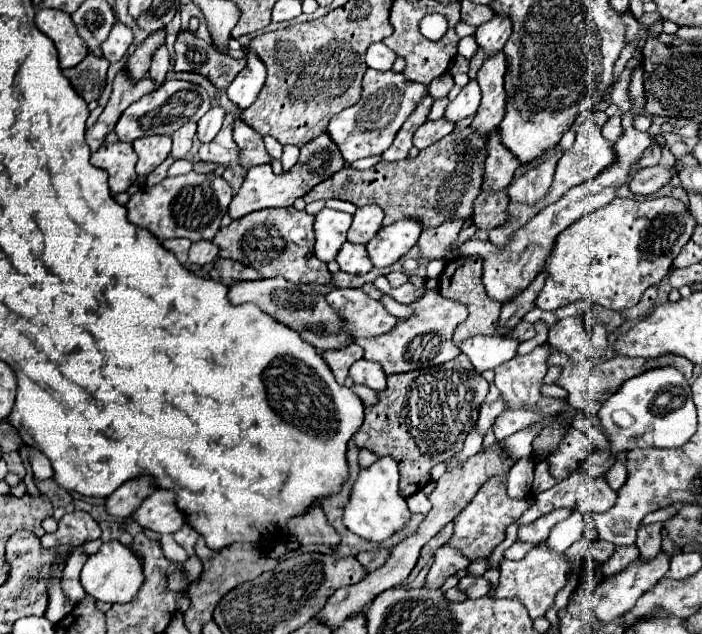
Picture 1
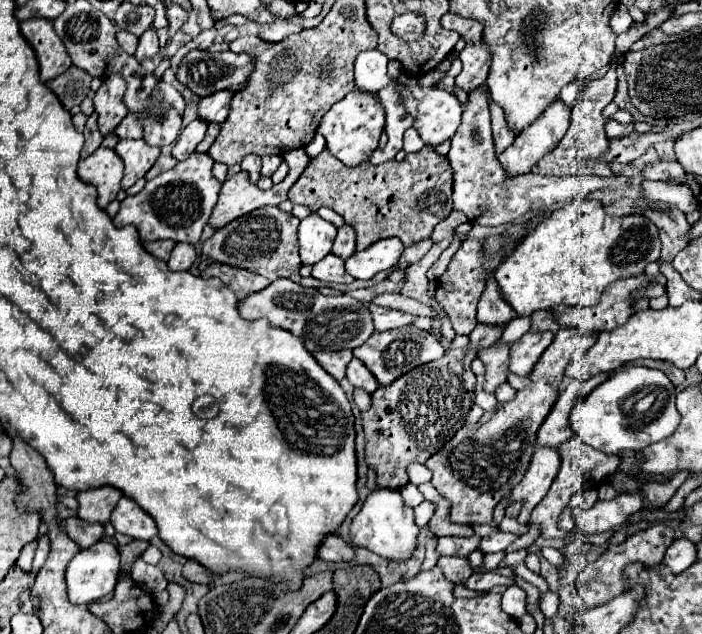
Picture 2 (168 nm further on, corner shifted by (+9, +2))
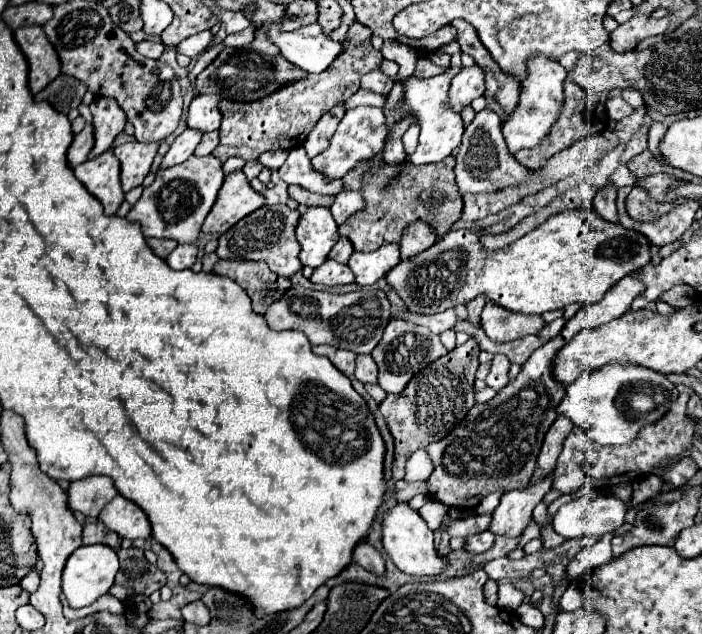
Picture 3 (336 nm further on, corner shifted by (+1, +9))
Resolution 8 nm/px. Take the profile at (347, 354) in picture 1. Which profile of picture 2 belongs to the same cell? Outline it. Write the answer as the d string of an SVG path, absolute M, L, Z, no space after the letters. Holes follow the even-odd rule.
M315 351L313 357L319 361L319 365L333 375L337 381L341 381L345 377L345 369L349 365L349 361L353 359L351 351Z

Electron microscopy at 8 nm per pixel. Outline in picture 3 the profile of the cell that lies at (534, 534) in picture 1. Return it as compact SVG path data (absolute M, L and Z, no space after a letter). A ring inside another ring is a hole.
M485 530L481 534L469 536L467 544L465 544L465 550L471 552L471 554L483 554L483 552L491 550L493 544L495 544L495 534L491 530Z

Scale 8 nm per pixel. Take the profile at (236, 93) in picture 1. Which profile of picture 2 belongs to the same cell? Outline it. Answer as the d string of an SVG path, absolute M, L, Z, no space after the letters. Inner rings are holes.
M231 91L213 93L211 97L203 97L197 103L197 117L205 123L223 123L229 113L229 103L233 99Z

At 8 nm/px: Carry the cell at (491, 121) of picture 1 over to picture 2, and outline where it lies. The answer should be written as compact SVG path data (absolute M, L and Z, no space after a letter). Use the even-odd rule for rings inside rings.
M481 85L469 93L469 103L463 111L463 121L451 139L451 151L447 155L453 171L453 209L465 213L471 223L479 225L501 225L523 217L527 211L545 211L561 201L571 201L587 195L605 185L627 187L625 177L539 177L535 173L525 173L523 177L507 177L497 161L493 139L491 139L491 119L489 119L489 93Z

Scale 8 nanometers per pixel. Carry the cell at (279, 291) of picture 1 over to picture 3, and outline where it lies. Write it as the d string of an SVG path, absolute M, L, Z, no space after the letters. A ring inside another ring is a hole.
M291 286L279 300L275 300L267 312L265 320L273 330L299 330L313 346L331 344L355 354L369 354L391 318L391 304L385 290L361 288L349 294L333 294L325 290L309 290L303 286Z

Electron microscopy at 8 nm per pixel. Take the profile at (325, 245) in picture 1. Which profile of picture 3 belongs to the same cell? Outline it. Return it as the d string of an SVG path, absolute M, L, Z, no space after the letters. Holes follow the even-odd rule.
M311 206L297 224L297 240L301 244L303 266L317 268L327 260L331 248L339 240L339 226L331 216L329 208Z

